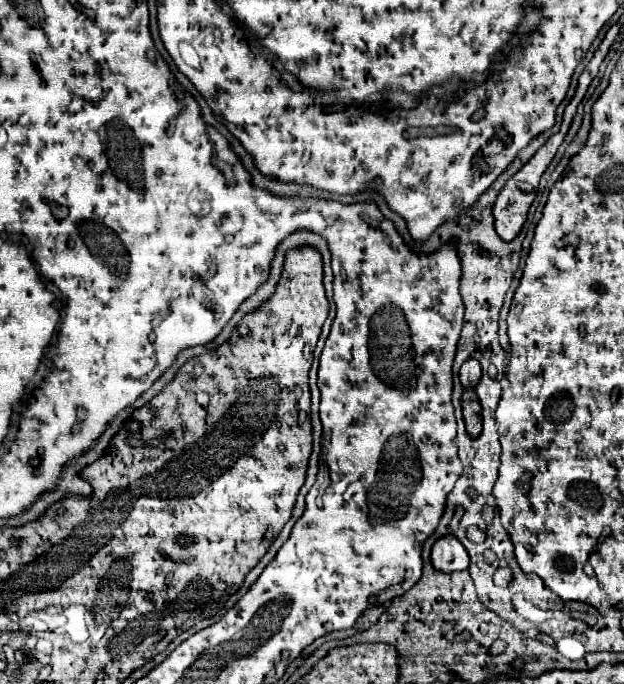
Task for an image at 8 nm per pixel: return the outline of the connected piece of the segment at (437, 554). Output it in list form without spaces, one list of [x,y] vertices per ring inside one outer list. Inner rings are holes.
[[[447,534],[439,538],[433,544],[431,550],[431,562],[439,572],[457,572],[457,570],[467,570],[469,566],[469,554],[463,548],[463,544],[453,536]]]

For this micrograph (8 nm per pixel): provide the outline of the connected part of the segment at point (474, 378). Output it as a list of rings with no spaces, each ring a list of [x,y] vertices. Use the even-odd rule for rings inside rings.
[[[469,358],[467,362],[463,362],[463,366],[459,370],[459,376],[461,376],[461,384],[465,388],[477,386],[477,382],[481,378],[481,366],[479,366],[479,362],[473,360],[473,358]]]

